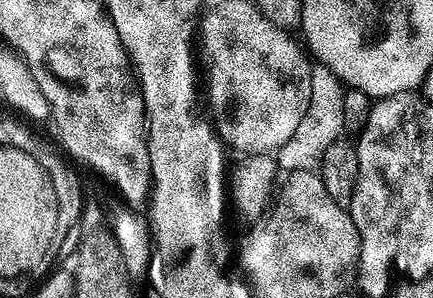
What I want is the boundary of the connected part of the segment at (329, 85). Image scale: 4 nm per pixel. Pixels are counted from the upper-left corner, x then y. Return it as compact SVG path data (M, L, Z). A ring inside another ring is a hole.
M312 66L309 77L309 109L305 109L305 117L301 117L293 137L285 141L277 152L277 167L280 172L315 171L321 157L325 157L325 149L333 145L344 134L341 117L341 97L345 90L335 74L328 67Z

